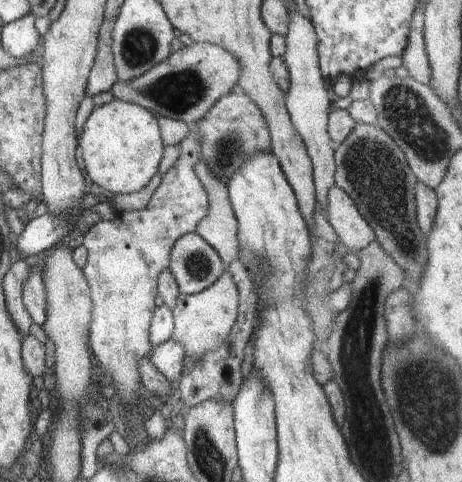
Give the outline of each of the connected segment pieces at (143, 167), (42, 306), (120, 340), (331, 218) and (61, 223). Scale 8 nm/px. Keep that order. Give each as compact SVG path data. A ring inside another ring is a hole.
M112 99L95 107L85 122L80 140L86 172L110 195L140 192L159 171L163 157L157 117L143 106Z
M33 266L22 286L22 300L34 324L42 327L46 322L46 288L42 282L41 269Z
M194 136L182 139L180 156L163 176L146 208L119 212L114 220L99 221L83 236L82 244L88 250L88 260L82 272L88 280L92 298L92 322L90 322L90 347L104 372L103 378L110 376L116 382L118 392L136 407L138 398L146 398L138 372L138 360L149 358L153 351L150 346L150 325L155 311L154 298L159 294L157 279L169 268L172 246L181 236L196 233L200 220L208 214L208 195L192 166L199 165L200 140Z
M335 184L328 190L326 218L339 242L350 252L357 252L375 241L376 235L354 204L354 201Z
M52 214L34 217L17 233L15 245L21 260L25 261L27 257L48 250L61 240L62 234L71 232L72 229L64 218L56 218Z

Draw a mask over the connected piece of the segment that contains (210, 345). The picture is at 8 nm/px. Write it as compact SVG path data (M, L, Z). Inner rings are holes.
M230 272L224 274L202 292L185 295L180 294L174 306L173 321L174 332L172 332L172 342L180 342L184 346L184 356L186 365L199 361L206 352L216 350L222 340L228 336L230 329L237 320L239 310L240 293L236 288L236 282L232 280Z

